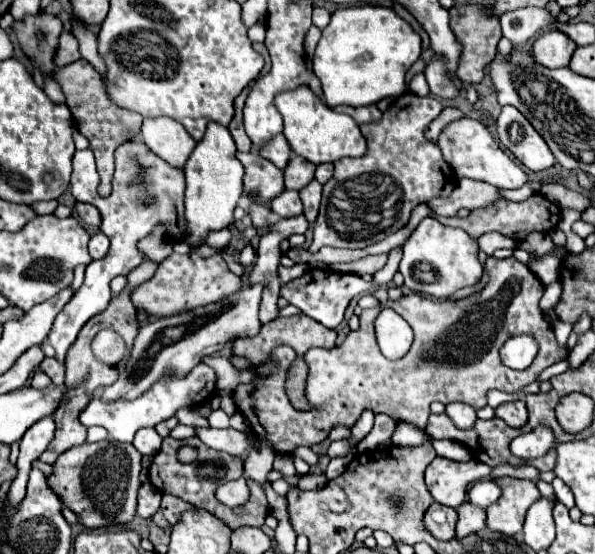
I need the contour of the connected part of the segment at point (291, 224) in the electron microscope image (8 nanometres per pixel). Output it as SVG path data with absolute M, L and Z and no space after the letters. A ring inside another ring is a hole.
M297 215L289 219L279 219L275 227L261 237L257 249L257 263L249 273L251 285L265 283L261 309L259 309L261 323L271 323L271 319L279 317L279 307L277 307L279 287L281 287L279 273L277 273L281 257L279 243L283 239L289 239L293 233L305 233L305 231L307 231L307 219L303 215Z

